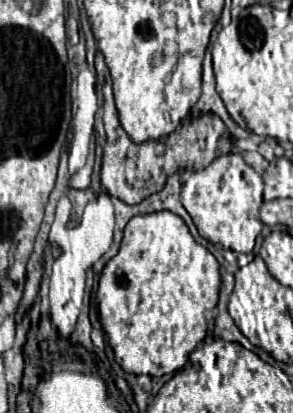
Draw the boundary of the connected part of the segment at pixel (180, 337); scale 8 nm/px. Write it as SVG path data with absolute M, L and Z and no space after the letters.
M154 211L136 215L124 227L118 253L106 263L98 280L96 304L100 323L112 345L116 363L132 375L162 377L174 373L188 363L188 355L202 343L208 321L214 317L220 291L220 265L216 257L196 243L180 215L170 211Z

